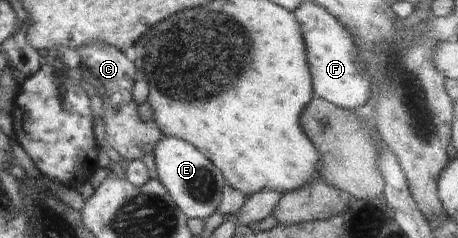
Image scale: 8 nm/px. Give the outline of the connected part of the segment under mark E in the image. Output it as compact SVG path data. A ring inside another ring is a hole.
M164 135L153 148L156 174L187 218L208 218L216 212L226 186L224 175L193 144Z

